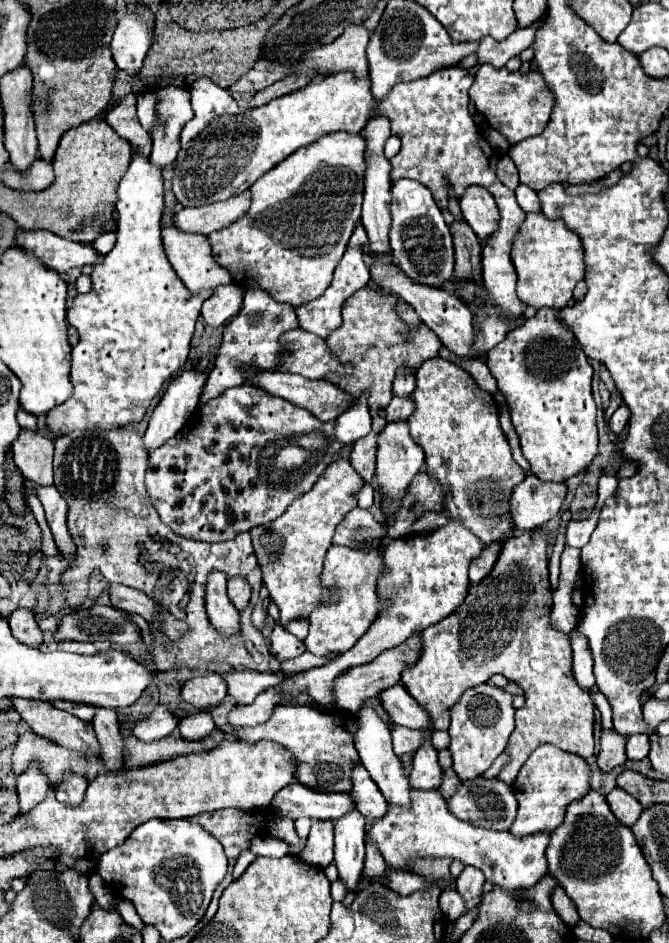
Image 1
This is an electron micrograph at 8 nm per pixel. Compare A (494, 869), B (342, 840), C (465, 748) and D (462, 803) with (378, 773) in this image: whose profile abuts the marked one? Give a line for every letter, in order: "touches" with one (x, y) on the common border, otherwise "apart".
A: touches (401, 805)
B: apart
C: apart
D: apart

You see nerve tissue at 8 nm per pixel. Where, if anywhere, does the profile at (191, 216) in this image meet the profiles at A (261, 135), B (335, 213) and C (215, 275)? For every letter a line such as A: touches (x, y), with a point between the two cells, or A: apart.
A: touches (214, 202)
B: touches (237, 219)
C: touches (185, 232)

